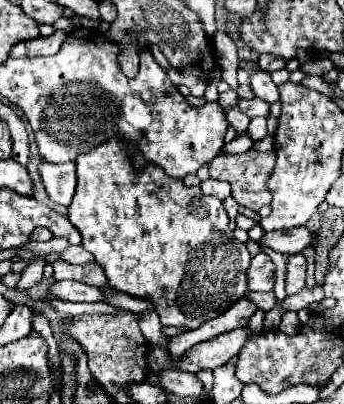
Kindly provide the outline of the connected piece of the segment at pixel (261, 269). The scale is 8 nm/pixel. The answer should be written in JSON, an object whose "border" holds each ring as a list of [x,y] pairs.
{"border":[[[266,253],[252,257],[252,263],[246,271],[250,291],[270,291],[274,287],[274,263]]]}

